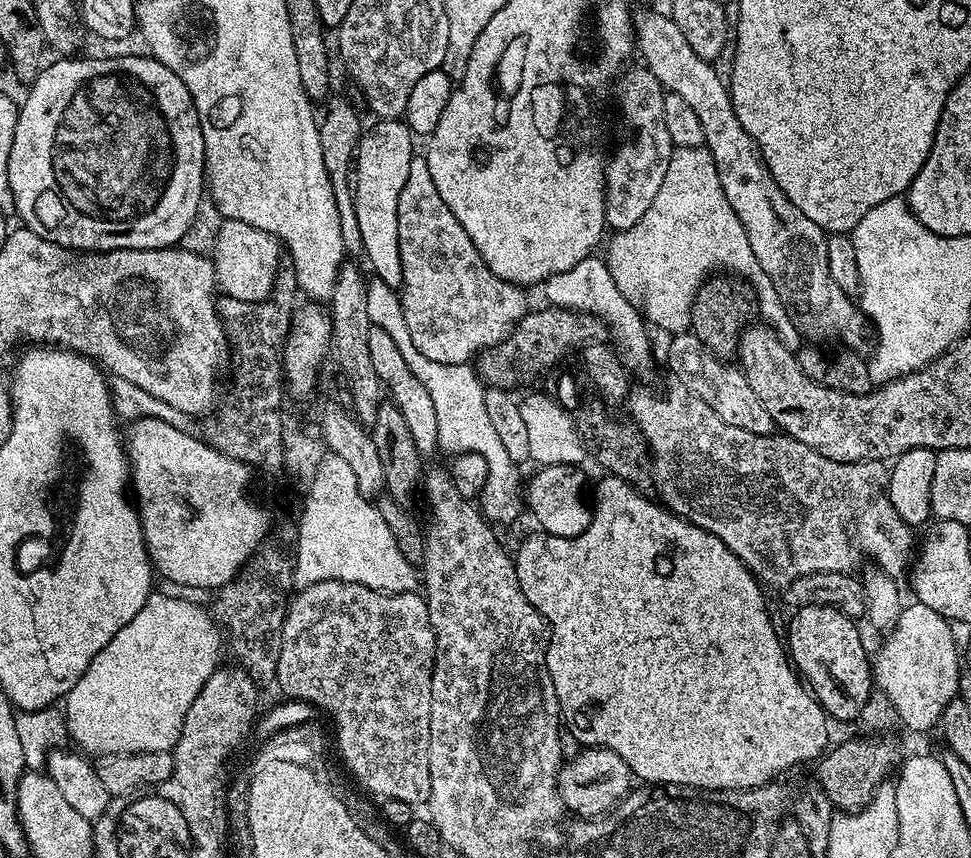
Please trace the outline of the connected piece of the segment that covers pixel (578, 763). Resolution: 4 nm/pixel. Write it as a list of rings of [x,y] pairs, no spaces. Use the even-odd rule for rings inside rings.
[[[581,747],[576,757],[569,759],[560,769],[560,776],[556,779],[556,789],[564,807],[569,813],[577,812],[580,818],[595,818],[612,811],[633,787],[634,777],[630,766],[621,758],[615,747],[588,748]]]

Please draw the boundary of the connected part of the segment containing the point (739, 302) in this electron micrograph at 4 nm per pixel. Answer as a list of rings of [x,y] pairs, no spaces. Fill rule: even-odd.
[[[713,274],[705,280],[694,298],[690,330],[706,350],[722,360],[731,361],[740,351],[740,336],[749,327],[752,312],[754,316],[754,296],[745,281],[731,274]]]

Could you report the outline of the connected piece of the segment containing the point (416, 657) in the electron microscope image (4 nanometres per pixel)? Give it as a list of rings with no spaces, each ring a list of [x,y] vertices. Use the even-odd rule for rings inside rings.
[[[341,580],[318,582],[314,586],[301,589],[293,595],[282,630],[282,650],[278,654],[275,687],[285,692],[288,700],[303,700],[321,713],[329,712],[336,723],[336,744],[344,764],[356,775],[365,793],[376,798],[397,799],[413,806],[427,805],[430,798],[430,698],[432,697],[432,671],[436,665],[436,635],[430,626],[428,604],[423,595],[416,592],[379,592],[361,584],[347,584]]]

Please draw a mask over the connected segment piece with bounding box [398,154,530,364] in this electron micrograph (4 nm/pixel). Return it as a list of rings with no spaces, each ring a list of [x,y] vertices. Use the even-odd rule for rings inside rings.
[[[424,154],[413,157],[406,186],[399,195],[398,250],[401,254],[401,285],[398,293],[406,327],[410,330],[410,339],[414,341],[414,346],[418,346],[421,354],[426,354],[426,358],[431,358],[433,362],[469,363],[484,349],[501,344],[515,330],[519,320],[530,311],[530,304],[524,297],[525,289],[498,278],[494,270],[486,266],[482,254],[478,254],[474,242],[470,242],[470,234],[462,230],[462,222],[458,222],[450,206],[442,202],[442,194],[438,194],[438,186],[434,186],[428,158]]]

